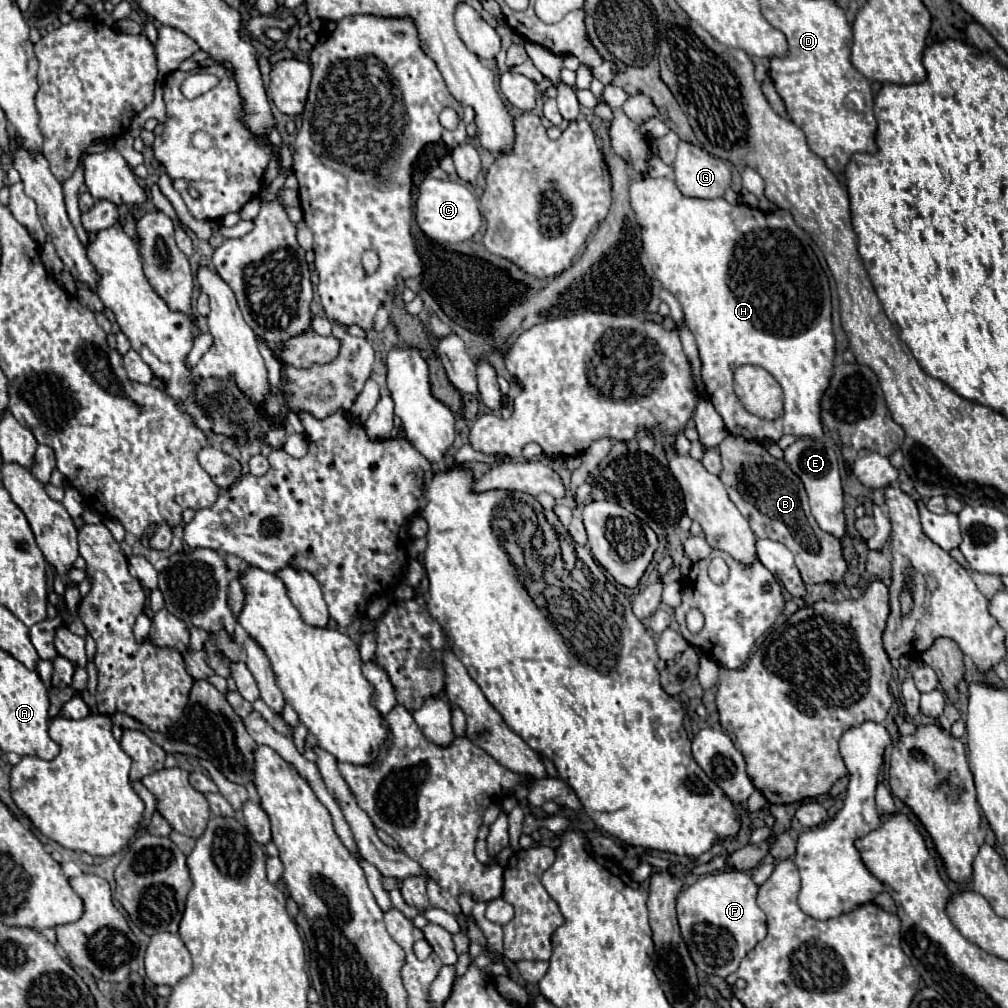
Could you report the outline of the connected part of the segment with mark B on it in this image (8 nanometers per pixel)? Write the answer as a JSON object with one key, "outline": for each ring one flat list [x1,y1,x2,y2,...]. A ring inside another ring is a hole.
{"outline":[[728,436,720,446,722,474,730,500,750,522,752,532,758,538,770,538,782,542,796,560,800,576,806,584,838,582,846,574,846,560,840,550,838,538,824,532,808,508,808,498,800,478,786,466,784,460,770,456,760,444,744,438]]}

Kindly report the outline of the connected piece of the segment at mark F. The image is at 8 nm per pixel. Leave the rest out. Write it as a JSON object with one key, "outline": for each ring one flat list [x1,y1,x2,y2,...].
{"outline":[[726,868,716,874,706,874,704,878,694,882,692,886,688,886,678,896,676,912,678,912,682,938,690,950,692,960,698,966,698,970,726,978,738,970,740,960,766,936,766,914,756,904,756,896,758,896,758,886,752,880,752,876,748,872,734,870,734,868]]}

